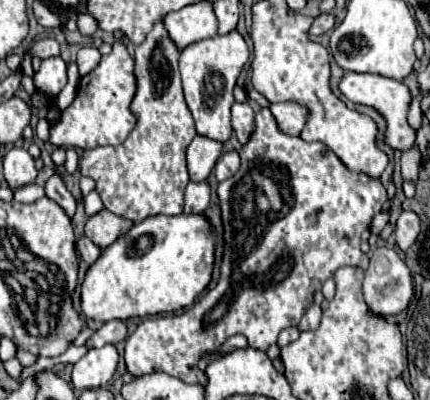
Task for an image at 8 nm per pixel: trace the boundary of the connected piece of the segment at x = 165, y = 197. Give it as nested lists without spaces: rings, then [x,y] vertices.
[[[162,23],[136,47],[136,95],[132,99],[132,115],[138,119],[128,139],[116,147],[86,149],[80,157],[80,171],[96,181],[96,191],[114,215],[134,223],[152,215],[180,215],[184,207],[184,189],[188,185],[186,147],[196,135],[194,119],[186,107],[178,71],[178,49],[166,35]]]

